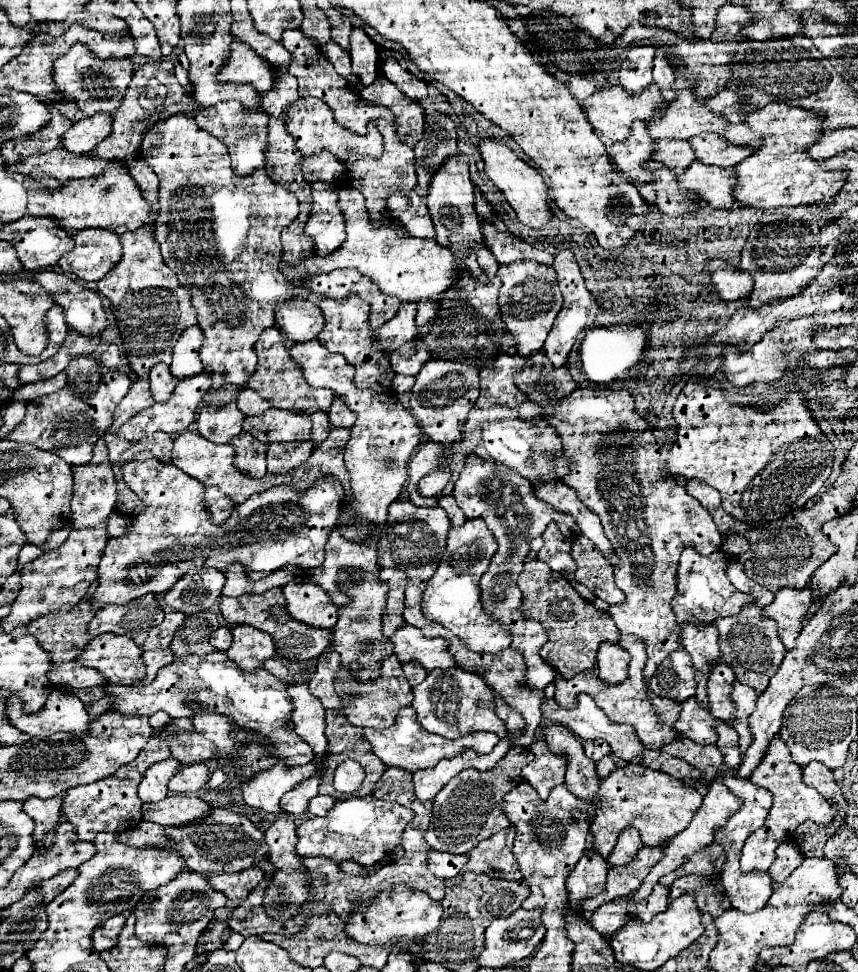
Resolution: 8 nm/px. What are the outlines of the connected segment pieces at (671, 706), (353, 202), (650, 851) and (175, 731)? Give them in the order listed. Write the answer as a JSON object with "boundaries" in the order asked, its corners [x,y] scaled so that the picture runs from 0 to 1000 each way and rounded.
{"boundaries":[[[[769,718],[769,720],[767,720],[767,728],[765,728],[765,733],[767,733],[767,741],[769,741],[769,745],[779,745],[779,747],[781,747],[781,745],[786,745],[788,739],[790,739],[793,724],[786,722],[786,720]]],[[[401,191],[396,193],[396,216],[403,224],[403,249],[389,257],[385,263],[373,265],[359,265],[354,267],[347,278],[326,272],[331,284],[343,290],[352,292],[354,282],[371,282],[371,280],[387,280],[392,276],[415,276],[420,282],[434,286],[434,290],[441,292],[443,300],[450,305],[459,305],[466,311],[483,311],[490,307],[508,307],[513,300],[527,294],[534,276],[531,265],[522,255],[515,255],[506,245],[483,245],[473,239],[464,226],[445,226],[436,228],[431,226],[431,220],[427,218],[427,206],[422,198],[415,193]]],[[[748,870],[748,874],[744,877],[744,881],[737,887],[711,893],[704,916],[697,922],[690,922],[690,926],[681,926],[676,930],[676,938],[681,938],[683,944],[688,944],[692,940],[692,934],[702,932],[709,926],[716,926],[720,922],[732,922],[737,916],[741,916],[746,912],[748,903],[758,897],[758,891],[762,891],[762,887],[767,887],[769,881],[772,881],[769,870],[765,870],[765,872]]],[[[200,741],[198,747],[193,747],[193,753],[182,751],[179,757],[198,765],[200,780],[210,782],[210,786],[240,784],[249,778],[249,765],[228,755],[221,747],[221,741]]]]}

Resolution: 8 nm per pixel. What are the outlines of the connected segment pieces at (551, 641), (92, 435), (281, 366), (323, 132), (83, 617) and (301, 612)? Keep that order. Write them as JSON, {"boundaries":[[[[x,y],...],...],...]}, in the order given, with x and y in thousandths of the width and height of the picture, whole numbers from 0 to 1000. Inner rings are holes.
{"boundaries":[[[[629,576],[613,578],[604,595],[604,605],[608,607],[608,613],[611,613],[608,634],[627,638],[629,642],[639,644],[636,646],[639,660],[629,669],[629,675],[657,698],[664,698],[681,689],[690,689],[695,683],[697,665],[704,658],[720,660],[723,652],[716,638],[706,630],[695,628],[690,619],[676,615],[660,597],[641,599],[641,582],[636,582],[634,578]]],[[[126,381],[119,387],[114,403],[107,407],[91,409],[79,399],[72,399],[56,407],[47,407],[30,416],[28,432],[19,438],[19,442],[9,451],[16,455],[30,455],[49,463],[63,465],[84,479],[103,477],[103,473],[107,471],[110,457],[131,438],[131,426],[140,416],[140,412],[149,405],[149,401],[152,401],[152,389],[138,381]]],[[[312,337],[305,342],[303,350],[296,354],[296,360],[301,364],[301,391],[291,391],[289,397],[294,397],[294,401],[301,401],[303,407],[308,407],[310,412],[315,412],[322,420],[331,420],[331,422],[350,422],[350,424],[368,424],[375,422],[380,424],[389,403],[385,403],[382,399],[366,399],[361,395],[357,395],[357,389],[352,387],[352,379],[347,379],[347,374],[343,374],[343,370],[338,370],[336,364],[336,350],[331,350],[331,346],[322,340],[322,337]]],[[[347,101],[345,105],[340,105],[336,109],[336,119],[333,119],[333,132],[336,136],[343,140],[345,144],[345,152],[354,158],[354,160],[364,160],[373,154],[385,154],[389,160],[394,160],[396,165],[406,163],[408,156],[415,156],[417,160],[443,160],[448,156],[448,144],[445,138],[441,136],[441,132],[436,132],[436,128],[431,128],[429,138],[427,140],[417,140],[410,138],[408,134],[399,132],[385,115],[385,109],[371,101]]],[[[105,609],[86,626],[72,626],[58,634],[47,634],[33,642],[33,650],[54,665],[65,685],[86,679],[93,669],[107,658],[103,652],[103,640],[110,636],[105,628]]],[[[340,597],[331,603],[336,630],[347,638],[366,646],[387,648],[394,640],[394,626],[385,621],[380,609],[357,597]]]]}

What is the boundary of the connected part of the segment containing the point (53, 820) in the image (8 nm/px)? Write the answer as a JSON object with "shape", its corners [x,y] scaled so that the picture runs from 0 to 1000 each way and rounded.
{"shape":[[[35,819],[30,823],[26,823],[26,833],[42,846],[40,852],[40,866],[47,868],[56,854],[65,852],[70,846],[70,827],[72,827],[72,819],[58,821],[58,823],[49,823],[42,819]]]}

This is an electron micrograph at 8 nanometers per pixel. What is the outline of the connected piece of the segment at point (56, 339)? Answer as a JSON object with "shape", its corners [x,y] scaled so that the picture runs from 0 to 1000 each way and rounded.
{"shape":[[[63,313],[56,321],[54,321],[54,342],[56,342],[56,356],[51,358],[51,362],[44,366],[47,370],[54,370],[58,366],[63,366],[70,358],[70,354],[77,348],[77,331],[75,331],[75,321],[72,315]]]}

